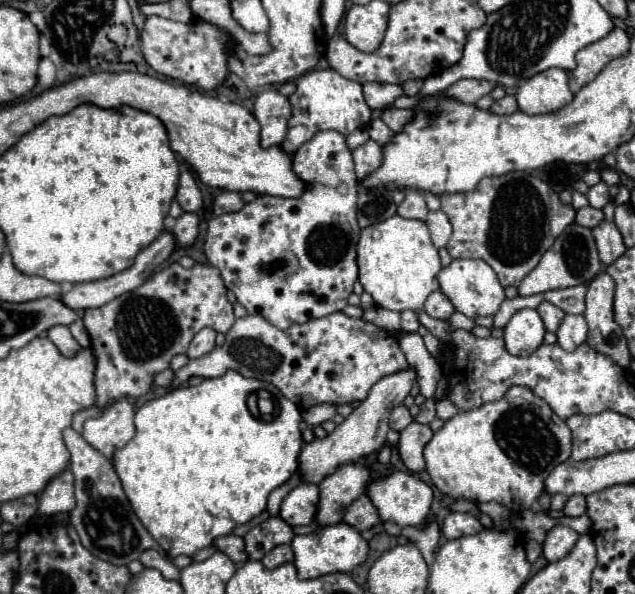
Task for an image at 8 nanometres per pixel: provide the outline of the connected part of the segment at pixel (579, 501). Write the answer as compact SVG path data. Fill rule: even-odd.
M582 495L570 497L568 503L566 503L566 507L562 509L562 513L568 515L568 517L580 517L580 515L584 515L586 513L586 501L584 501L584 497Z

